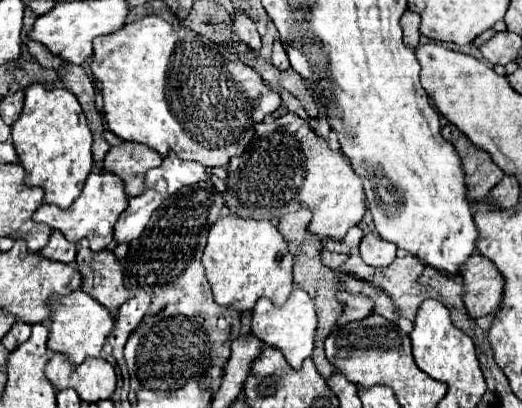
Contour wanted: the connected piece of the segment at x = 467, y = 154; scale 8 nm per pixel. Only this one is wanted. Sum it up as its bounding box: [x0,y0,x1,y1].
[441,124,505,202]

